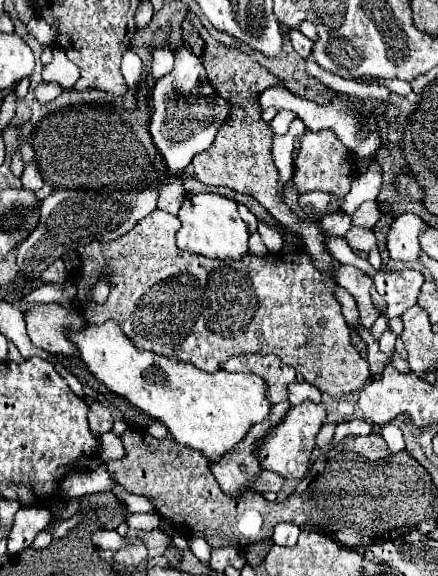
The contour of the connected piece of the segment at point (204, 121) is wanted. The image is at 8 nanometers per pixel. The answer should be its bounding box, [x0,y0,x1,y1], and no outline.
[149,44,233,174]

